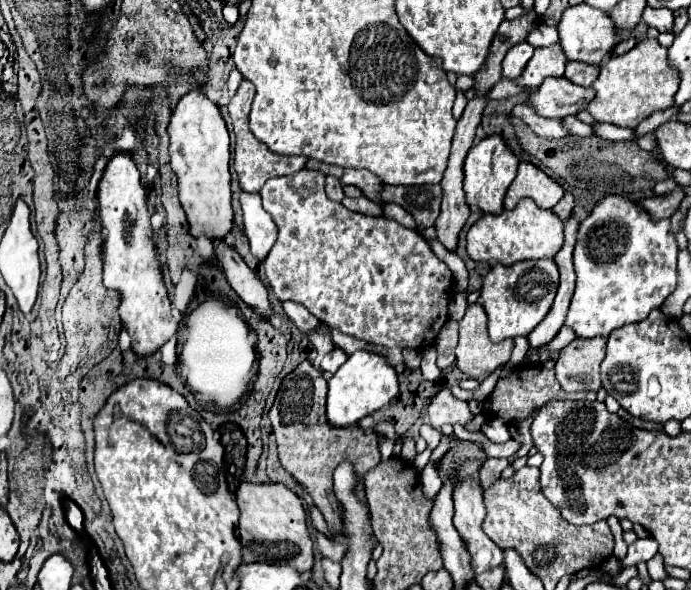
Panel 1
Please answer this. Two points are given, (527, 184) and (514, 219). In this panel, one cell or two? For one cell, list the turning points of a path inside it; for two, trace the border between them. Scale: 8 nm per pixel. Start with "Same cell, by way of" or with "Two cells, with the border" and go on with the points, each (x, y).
Two cells, with the border (504, 209), (514, 210), (515, 206), (523, 198), (530, 198), (539, 208), (552, 210)

